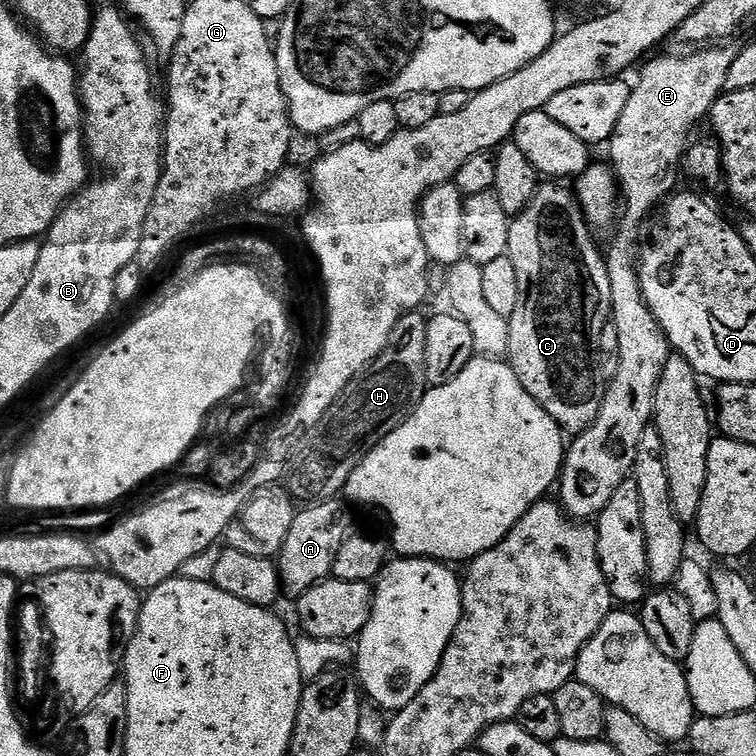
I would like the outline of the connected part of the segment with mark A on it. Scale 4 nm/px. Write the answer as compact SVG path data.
M340 498L309 503L307 506L301 507L297 511L294 522L290 522L290 534L286 534L286 542L282 542L282 550L278 557L280 587L285 597L298 598L306 590L310 590L314 585L331 577L334 557L338 555L338 549L342 547L344 539L350 535L348 512L344 509L343 503L345 504L345 501Z

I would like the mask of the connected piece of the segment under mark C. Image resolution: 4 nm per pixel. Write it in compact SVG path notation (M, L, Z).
M556 182L541 183L532 196L532 201L514 217L510 226L510 242L508 243L507 256L510 258L510 262L514 262L514 271L518 274L518 306L514 306L514 314L507 317L510 342L508 343L506 363L514 370L518 382L522 382L526 394L530 394L530 398L534 398L534 402L538 402L538 406L542 406L542 410L546 410L546 414L550 414L550 418L554 418L556 425L568 434L585 432L594 422L594 418L598 418L598 410L602 406L605 390L596 363L596 339L602 330L602 326L610 323L612 314L610 278L608 277L608 267L604 265L604 256L601 249L600 252L596 249L596 240L592 235L594 235L593 229L588 221L584 219L584 212L580 209L580 203L576 201L575 195L569 189L567 192L564 186Z

